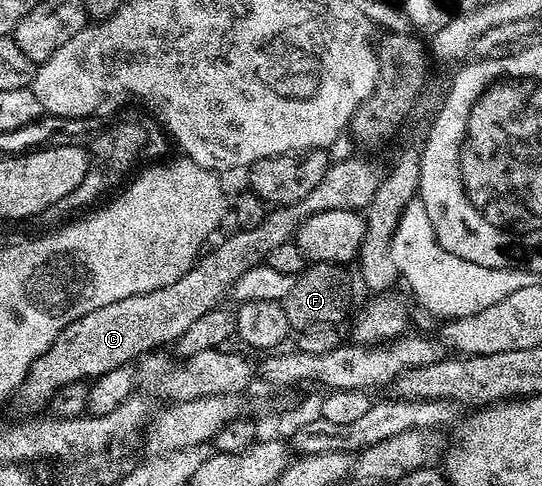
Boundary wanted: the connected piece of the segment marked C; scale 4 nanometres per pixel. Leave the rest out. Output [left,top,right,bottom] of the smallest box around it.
[17,156,384,412]

